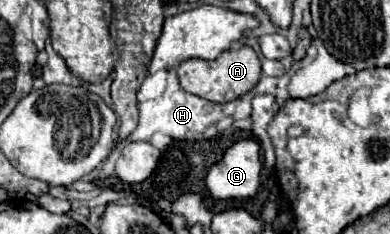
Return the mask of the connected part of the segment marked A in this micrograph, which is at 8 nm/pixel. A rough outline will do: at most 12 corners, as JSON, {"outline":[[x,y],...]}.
{"outline":[[248,45],[214,61],[178,65],[182,89],[228,103],[256,87],[260,59]]}

